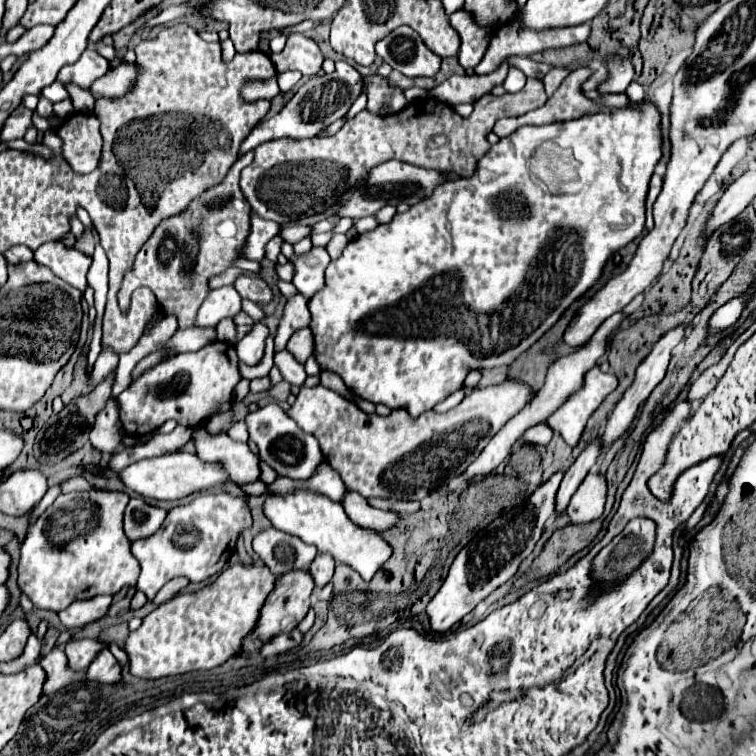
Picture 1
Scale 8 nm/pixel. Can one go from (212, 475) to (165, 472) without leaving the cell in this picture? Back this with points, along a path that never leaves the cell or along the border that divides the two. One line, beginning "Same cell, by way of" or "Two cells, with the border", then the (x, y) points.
Same cell, by way of (188, 476)

